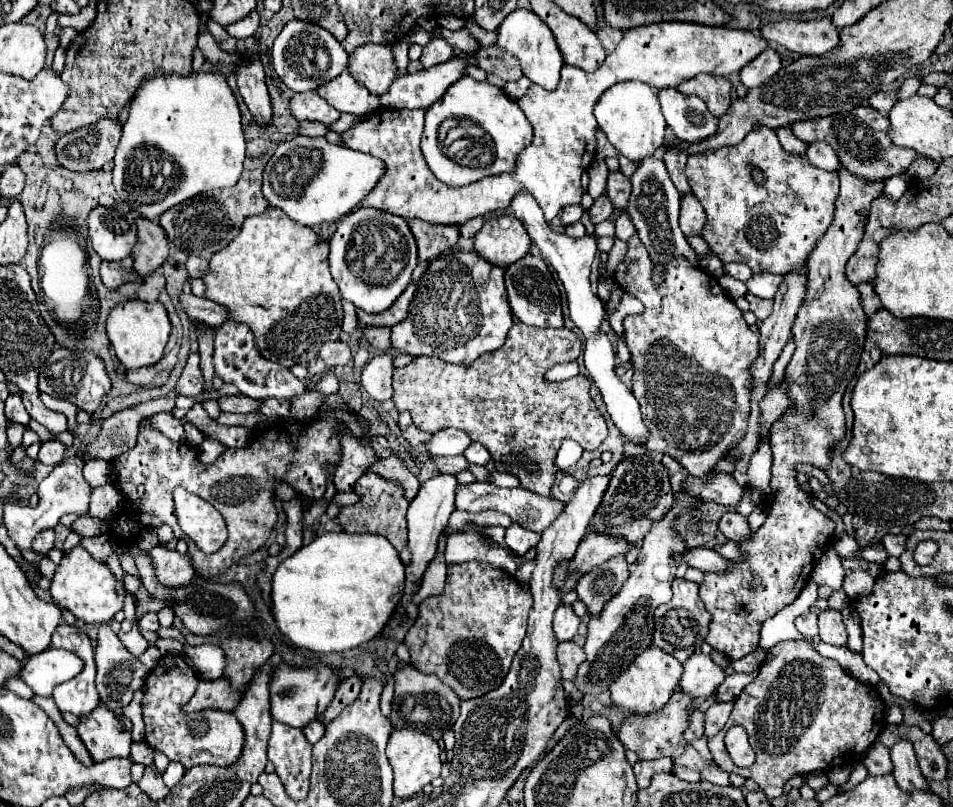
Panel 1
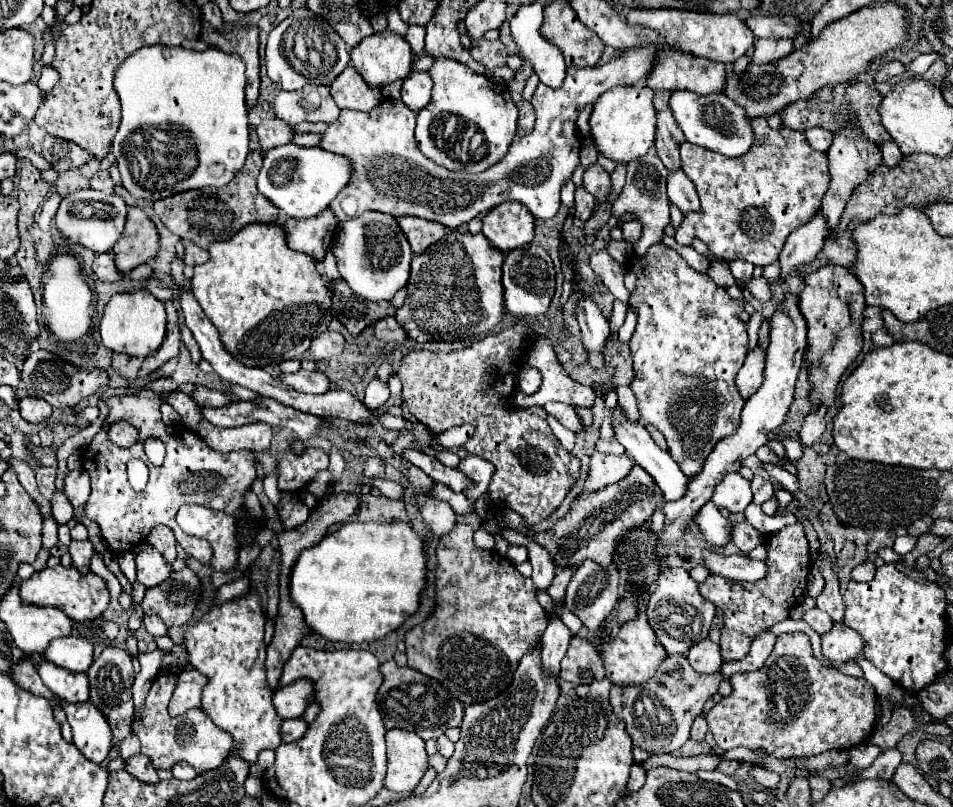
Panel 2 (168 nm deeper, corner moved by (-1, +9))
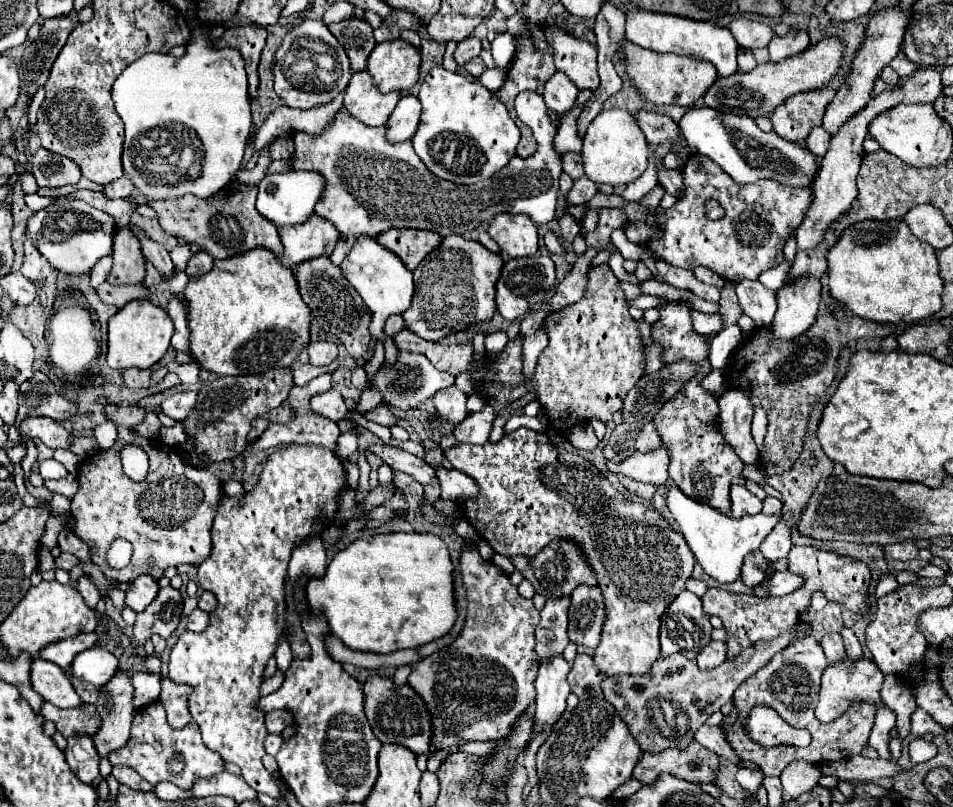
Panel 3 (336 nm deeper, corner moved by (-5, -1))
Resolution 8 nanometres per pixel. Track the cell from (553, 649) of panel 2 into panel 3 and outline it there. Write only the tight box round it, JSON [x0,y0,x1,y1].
[534,656,570,734]

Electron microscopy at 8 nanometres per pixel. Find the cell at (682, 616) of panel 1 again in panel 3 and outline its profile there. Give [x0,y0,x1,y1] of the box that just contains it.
[660,590,710,660]

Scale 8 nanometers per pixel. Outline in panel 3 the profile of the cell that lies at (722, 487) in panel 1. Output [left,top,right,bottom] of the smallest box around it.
[730,484,762,518]

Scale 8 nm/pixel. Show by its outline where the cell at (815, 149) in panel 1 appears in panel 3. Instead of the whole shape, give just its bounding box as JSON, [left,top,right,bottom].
[806,126,830,158]

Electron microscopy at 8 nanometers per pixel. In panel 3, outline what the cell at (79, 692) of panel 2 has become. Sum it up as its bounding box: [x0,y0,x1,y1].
[30,658,82,708]

